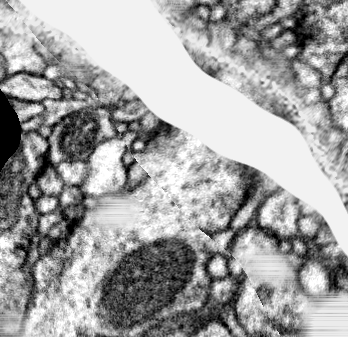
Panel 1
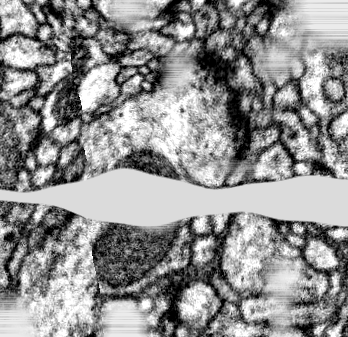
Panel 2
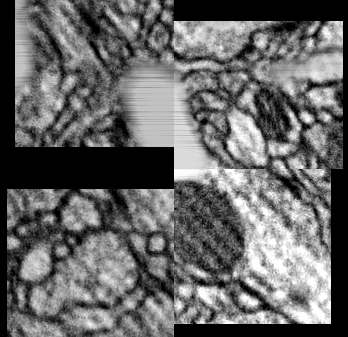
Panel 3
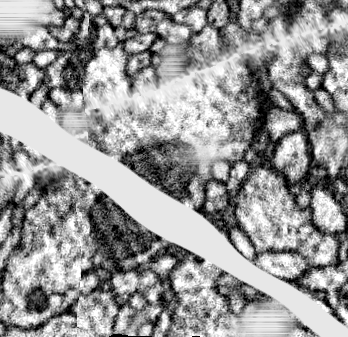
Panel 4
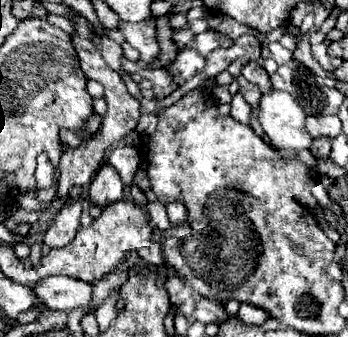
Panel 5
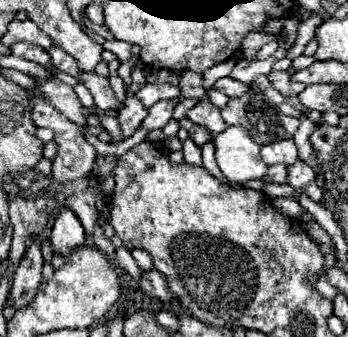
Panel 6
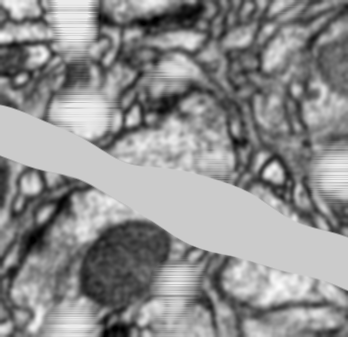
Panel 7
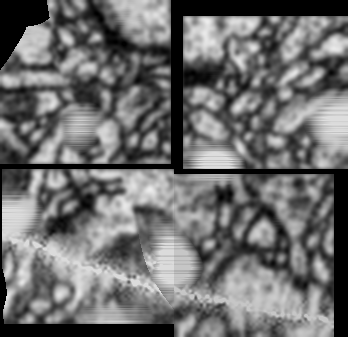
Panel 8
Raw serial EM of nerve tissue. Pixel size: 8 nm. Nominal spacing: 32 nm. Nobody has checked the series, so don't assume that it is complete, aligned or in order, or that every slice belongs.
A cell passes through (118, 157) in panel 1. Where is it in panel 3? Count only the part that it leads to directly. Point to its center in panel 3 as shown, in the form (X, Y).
(246, 142)

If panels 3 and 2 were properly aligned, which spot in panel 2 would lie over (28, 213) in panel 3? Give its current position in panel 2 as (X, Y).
(321, 162)

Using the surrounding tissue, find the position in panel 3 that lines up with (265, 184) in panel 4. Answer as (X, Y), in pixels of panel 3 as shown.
(107, 244)

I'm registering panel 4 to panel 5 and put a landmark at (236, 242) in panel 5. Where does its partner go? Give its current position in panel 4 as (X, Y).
(113, 213)

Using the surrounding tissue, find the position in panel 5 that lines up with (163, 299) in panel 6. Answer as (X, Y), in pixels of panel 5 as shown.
(161, 265)

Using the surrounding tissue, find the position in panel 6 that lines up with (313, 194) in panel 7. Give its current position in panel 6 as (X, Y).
(15, 264)

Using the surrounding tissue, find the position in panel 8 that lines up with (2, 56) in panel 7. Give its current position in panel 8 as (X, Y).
(9, 101)

